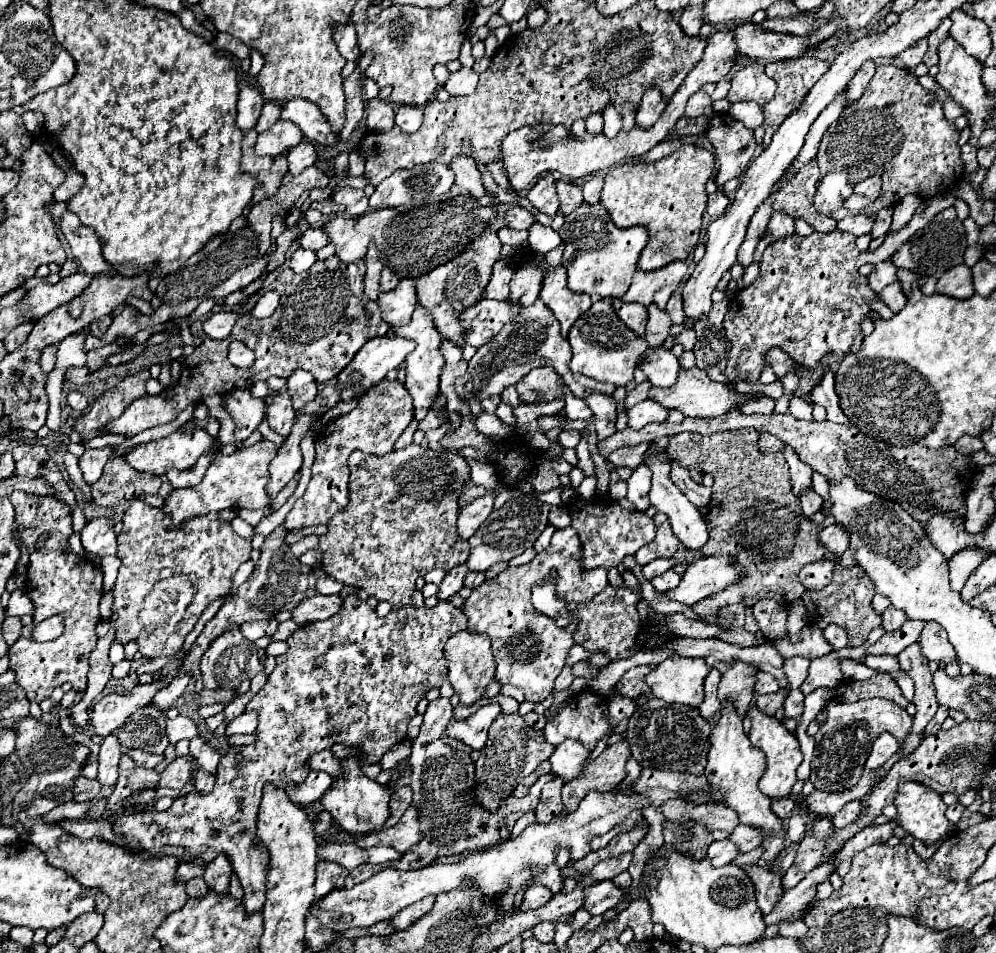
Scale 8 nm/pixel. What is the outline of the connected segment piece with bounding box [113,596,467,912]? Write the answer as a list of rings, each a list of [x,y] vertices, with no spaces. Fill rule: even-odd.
[[[347,596],[343,600],[343,606],[341,610],[331,616],[329,620],[323,620],[323,622],[311,622],[311,624],[305,624],[301,628],[297,628],[289,638],[287,638],[287,644],[289,644],[289,650],[277,658],[277,666],[275,670],[269,674],[265,686],[261,688],[261,692],[247,704],[247,712],[255,710],[259,714],[259,726],[257,726],[257,742],[255,744],[249,744],[249,746],[241,746],[237,750],[239,758],[231,758],[231,754],[225,754],[221,758],[221,764],[219,764],[219,774],[217,774],[217,782],[215,782],[215,788],[209,792],[209,794],[195,794],[195,792],[189,792],[185,796],[179,796],[173,806],[167,810],[167,812],[157,812],[157,810],[149,810],[149,812],[131,812],[131,814],[123,814],[115,820],[113,824],[113,832],[117,836],[123,838],[125,846],[131,846],[131,850],[135,852],[147,852],[149,856],[155,856],[161,846],[181,846],[187,854],[191,856],[197,856],[201,858],[203,862],[211,862],[217,854],[225,852],[231,862],[233,862],[233,868],[243,884],[243,890],[245,890],[245,908],[247,912],[255,912],[259,908],[263,908],[263,902],[265,902],[265,878],[267,878],[267,866],[269,866],[269,860],[267,860],[267,852],[263,846],[257,846],[253,844],[255,840],[255,822],[257,822],[257,810],[259,810],[259,804],[261,804],[261,794],[263,794],[263,786],[267,782],[279,786],[279,788],[285,788],[289,782],[303,782],[303,778],[307,778],[309,770],[305,768],[305,762],[307,758],[311,758],[311,754],[315,752],[321,752],[325,748],[331,748],[333,744],[345,744],[345,746],[351,746],[351,744],[359,744],[363,748],[363,752],[367,754],[369,762],[379,762],[381,756],[395,744],[403,742],[407,738],[407,724],[409,720],[417,714],[417,702],[425,696],[425,690],[431,688],[431,686],[441,686],[441,682],[445,680],[447,676],[447,660],[443,658],[443,646],[445,642],[459,630],[465,630],[467,628],[467,616],[463,614],[461,608],[455,608],[451,602],[437,602],[435,608],[427,608],[427,606],[421,606],[421,608],[415,608],[415,606],[407,606],[407,608],[401,608],[401,610],[391,610],[385,618],[379,618],[375,614],[375,610],[365,602],[365,600],[359,600],[357,596]]]

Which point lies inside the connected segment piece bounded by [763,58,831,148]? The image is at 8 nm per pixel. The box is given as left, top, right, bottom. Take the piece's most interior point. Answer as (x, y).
(794, 78)

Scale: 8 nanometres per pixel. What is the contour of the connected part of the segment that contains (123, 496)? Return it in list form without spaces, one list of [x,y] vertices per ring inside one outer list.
[[[113,458],[105,464],[101,480],[91,488],[97,506],[119,506],[143,494],[157,494],[161,478],[133,470],[125,458]]]

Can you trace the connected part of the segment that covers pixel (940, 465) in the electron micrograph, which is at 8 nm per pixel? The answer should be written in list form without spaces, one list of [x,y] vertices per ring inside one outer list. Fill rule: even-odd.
[[[729,410],[717,418],[685,418],[681,424],[665,422],[665,424],[647,424],[643,430],[627,428],[623,432],[613,434],[611,438],[599,442],[601,454],[607,458],[611,450],[617,450],[627,444],[653,442],[661,436],[675,436],[681,432],[699,432],[713,434],[723,430],[739,430],[739,428],[755,428],[757,432],[771,432],[789,444],[799,458],[809,464],[815,472],[823,474],[829,482],[839,484],[841,478],[851,476],[861,490],[877,494],[883,500],[891,500],[901,504],[919,524],[929,522],[935,512],[965,518],[967,514],[967,492],[971,490],[971,480],[975,478],[975,466],[969,464],[971,456],[959,454],[953,446],[943,450],[927,450],[923,446],[891,446],[879,442],[871,436],[861,434],[853,424],[833,424],[833,422],[807,422],[797,420],[791,414],[769,414],[769,416],[745,416],[743,412]]]

